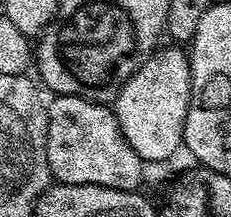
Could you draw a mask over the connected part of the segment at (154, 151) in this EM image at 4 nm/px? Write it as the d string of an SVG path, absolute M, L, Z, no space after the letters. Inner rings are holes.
M160 46L143 60L138 71L133 72L126 79L113 104L113 110L121 125L121 133L125 141L129 141L133 153L137 153L137 157L147 165L165 162L178 147L184 146L183 130L191 104L191 60L182 46L170 46Z

